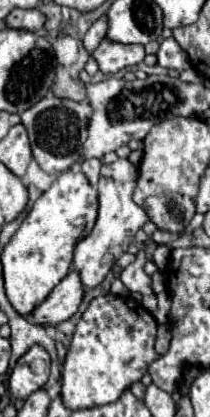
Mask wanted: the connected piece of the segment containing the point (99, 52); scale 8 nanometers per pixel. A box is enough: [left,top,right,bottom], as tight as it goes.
[92,39,144,75]

